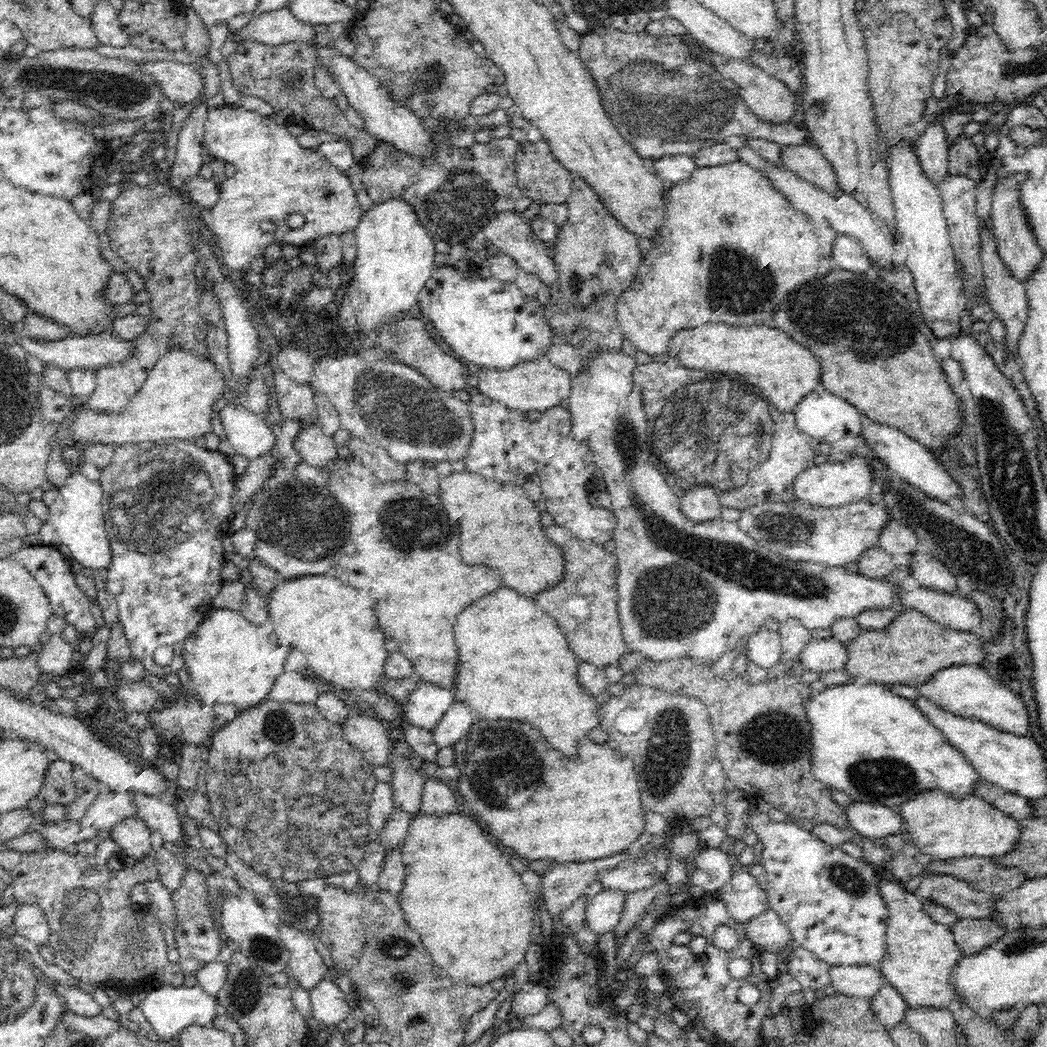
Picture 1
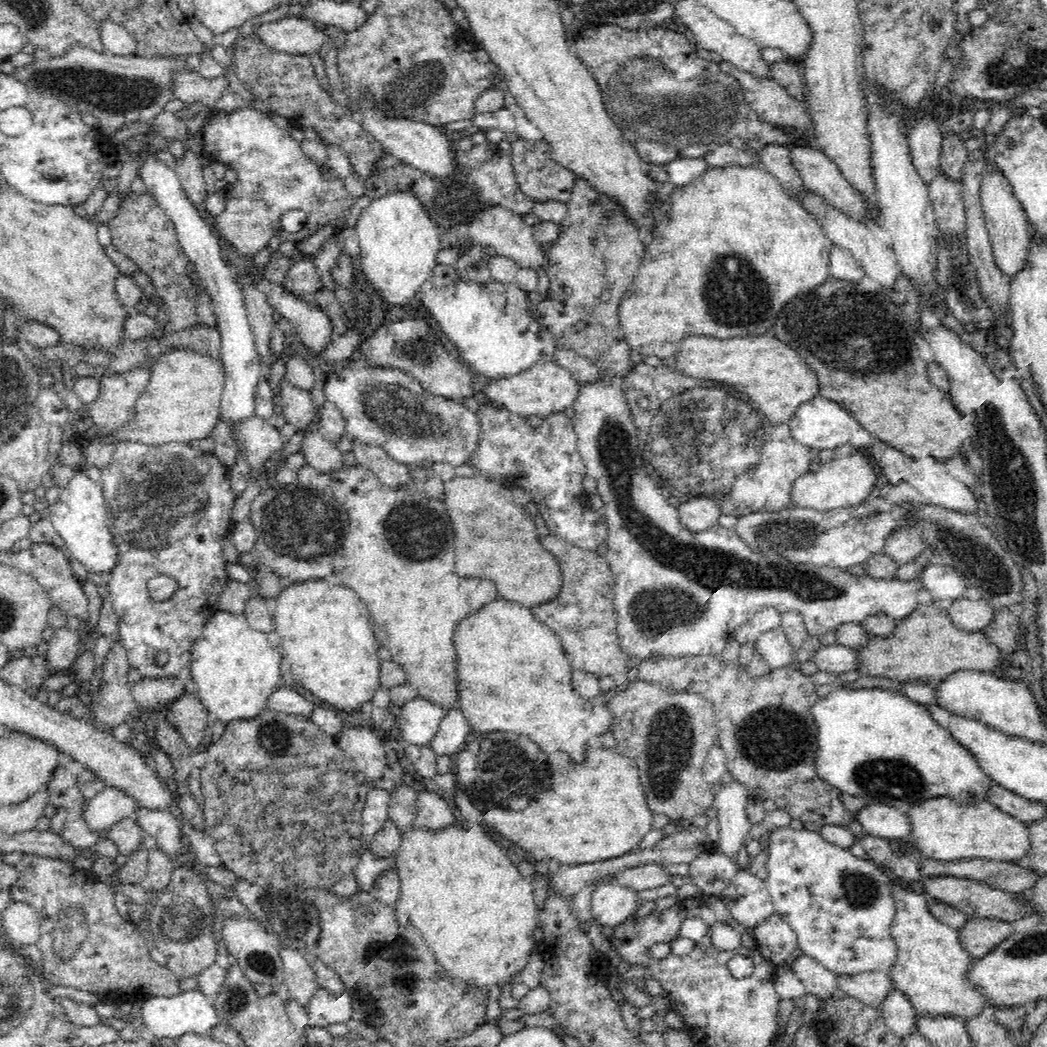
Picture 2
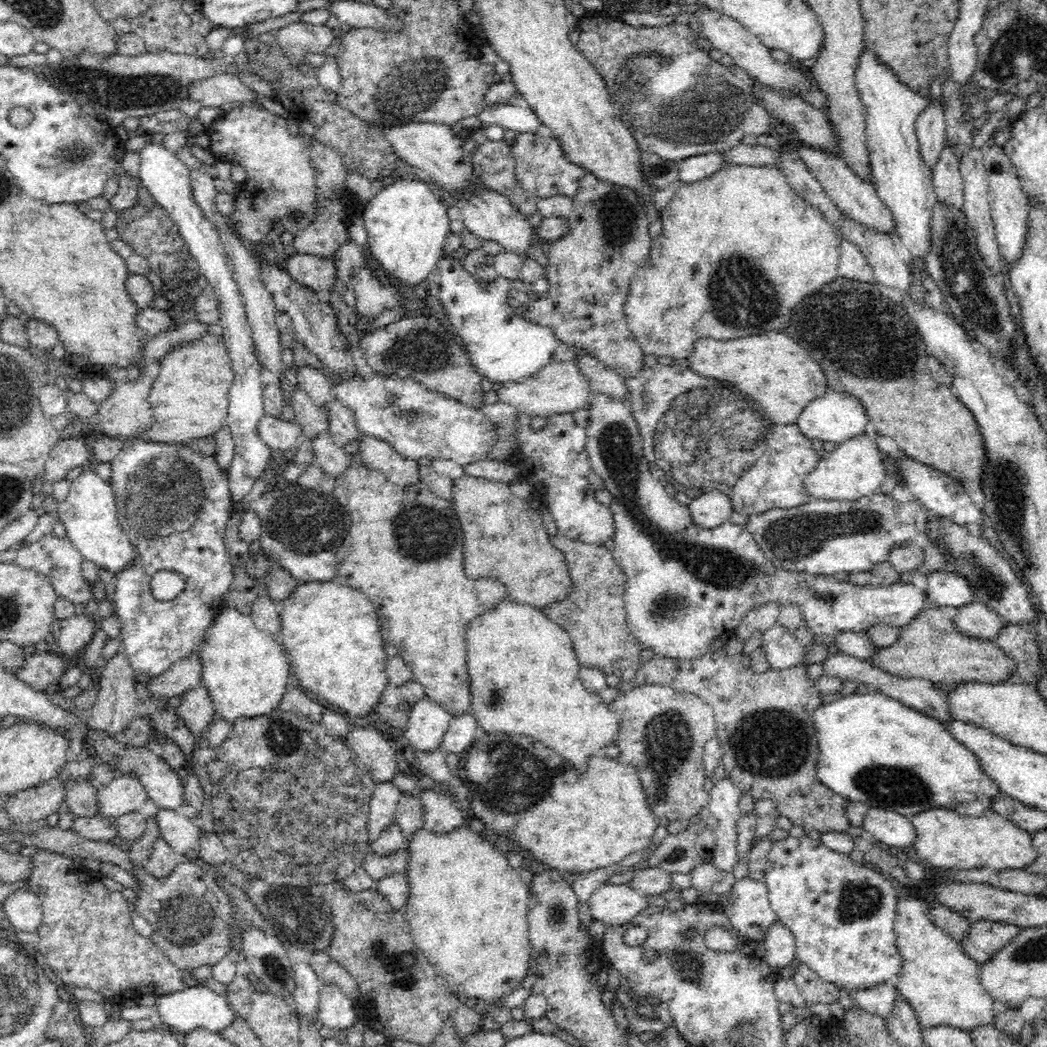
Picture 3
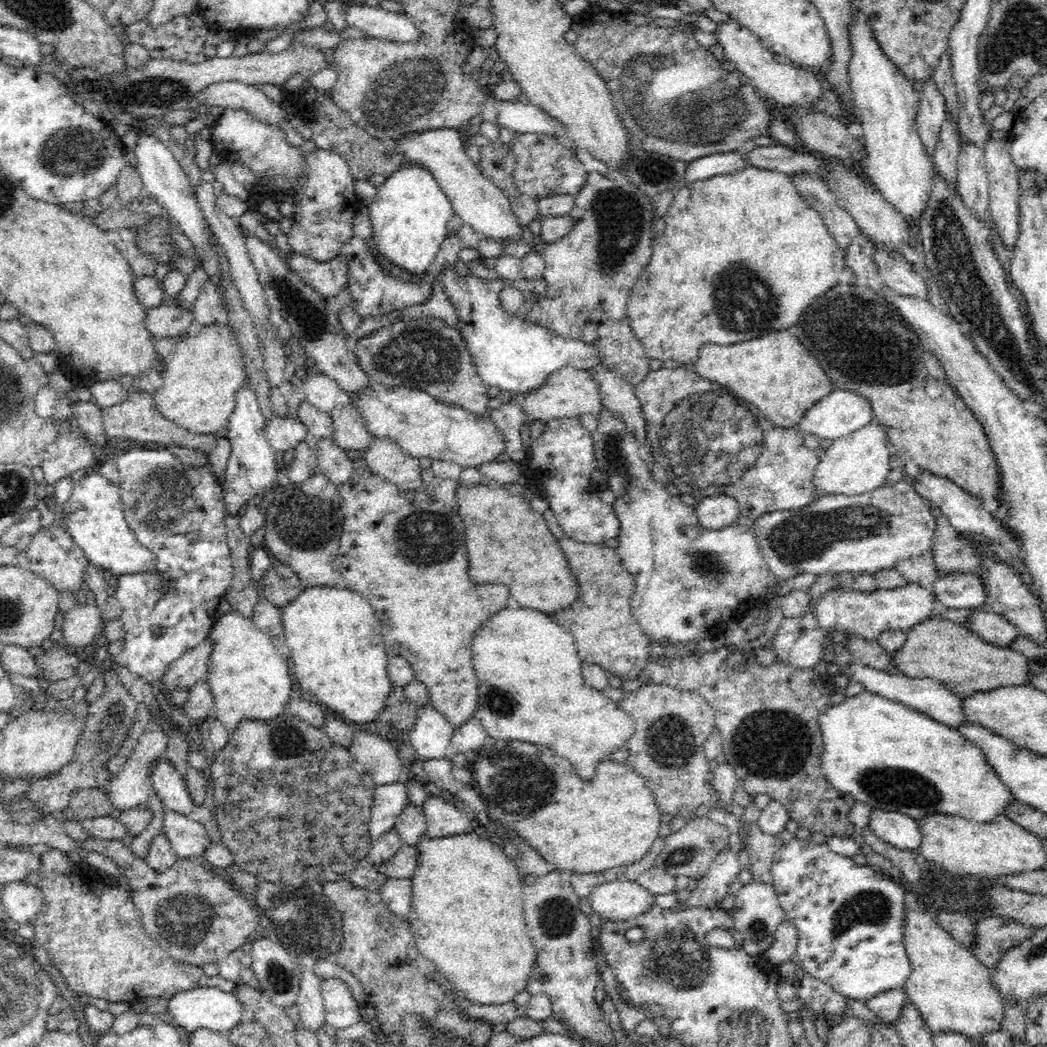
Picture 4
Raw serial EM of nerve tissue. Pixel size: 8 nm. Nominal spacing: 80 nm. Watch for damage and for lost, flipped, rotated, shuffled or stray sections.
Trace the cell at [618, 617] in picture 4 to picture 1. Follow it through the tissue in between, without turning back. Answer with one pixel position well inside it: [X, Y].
[584, 603]

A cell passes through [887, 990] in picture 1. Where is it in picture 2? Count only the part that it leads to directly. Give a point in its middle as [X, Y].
[899, 1015]

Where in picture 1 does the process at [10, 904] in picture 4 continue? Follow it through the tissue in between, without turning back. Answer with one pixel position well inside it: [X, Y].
[30, 920]

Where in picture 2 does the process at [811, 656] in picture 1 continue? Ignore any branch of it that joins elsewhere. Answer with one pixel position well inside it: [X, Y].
[835, 658]

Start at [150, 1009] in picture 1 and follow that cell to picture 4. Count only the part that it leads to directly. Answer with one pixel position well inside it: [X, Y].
[207, 1008]

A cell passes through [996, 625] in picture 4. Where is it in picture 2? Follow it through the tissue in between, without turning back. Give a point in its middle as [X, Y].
[976, 616]

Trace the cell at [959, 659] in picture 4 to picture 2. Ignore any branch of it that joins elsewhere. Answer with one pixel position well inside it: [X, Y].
[927, 646]

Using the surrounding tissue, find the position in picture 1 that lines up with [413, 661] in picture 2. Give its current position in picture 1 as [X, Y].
[421, 653]

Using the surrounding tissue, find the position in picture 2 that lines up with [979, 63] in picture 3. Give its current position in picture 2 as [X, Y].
[975, 67]

